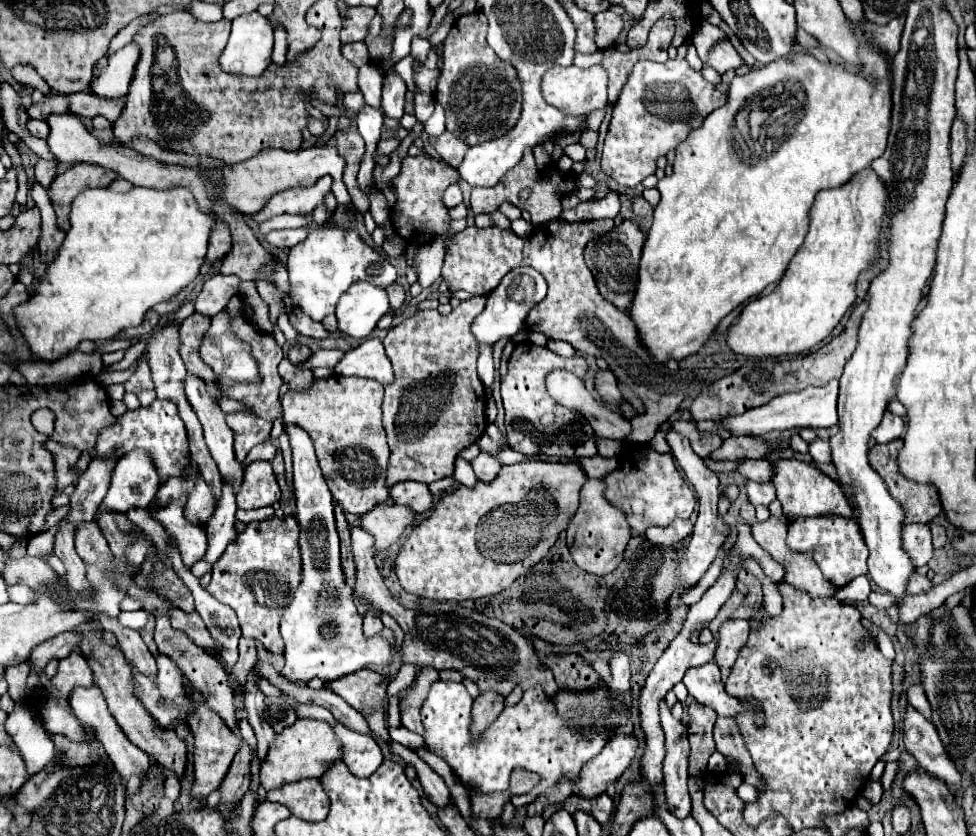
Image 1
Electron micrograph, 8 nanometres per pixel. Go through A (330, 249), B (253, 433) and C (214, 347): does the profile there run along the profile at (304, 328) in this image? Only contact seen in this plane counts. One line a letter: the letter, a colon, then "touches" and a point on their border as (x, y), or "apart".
A: touches (307, 315)
B: apart
C: apart

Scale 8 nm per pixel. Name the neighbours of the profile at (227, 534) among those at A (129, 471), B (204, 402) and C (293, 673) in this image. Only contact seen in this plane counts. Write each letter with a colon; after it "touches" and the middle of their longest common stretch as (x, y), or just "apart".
A: apart
B: touches (232, 488)
C: apart

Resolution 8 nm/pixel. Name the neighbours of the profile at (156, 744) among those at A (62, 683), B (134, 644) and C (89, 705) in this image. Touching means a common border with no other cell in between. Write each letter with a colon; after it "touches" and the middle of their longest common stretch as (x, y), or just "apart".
A: touches (89, 667)
B: touches (125, 659)
C: touches (119, 725)

